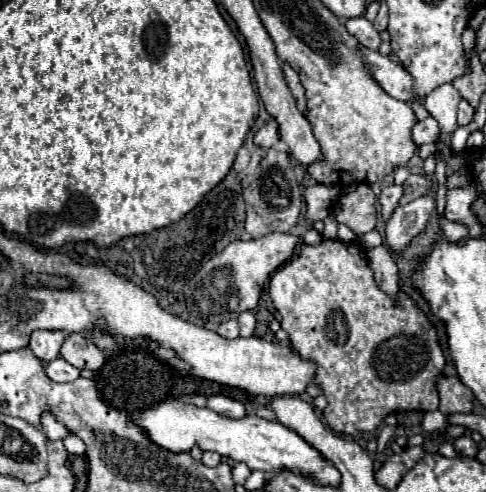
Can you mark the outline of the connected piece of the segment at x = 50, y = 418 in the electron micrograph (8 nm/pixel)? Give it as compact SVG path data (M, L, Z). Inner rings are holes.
M45 412L45 414L43 414L43 418L41 418L41 428L43 428L43 432L45 432L45 436L47 436L49 440L63 440L63 438L69 434L69 430L67 430L61 422L57 422L51 412Z

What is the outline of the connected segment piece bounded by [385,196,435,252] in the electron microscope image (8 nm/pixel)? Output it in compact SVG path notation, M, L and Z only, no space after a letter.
M429 196L417 198L407 206L397 206L389 216L385 228L385 238L389 248L393 252L401 252L411 242L411 238L425 228L433 210L435 210L435 200Z

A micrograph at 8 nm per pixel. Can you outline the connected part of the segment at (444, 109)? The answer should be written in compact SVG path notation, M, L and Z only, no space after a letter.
M441 84L435 88L425 100L425 108L439 122L443 134L453 134L457 130L457 104L461 102L461 94L451 84Z

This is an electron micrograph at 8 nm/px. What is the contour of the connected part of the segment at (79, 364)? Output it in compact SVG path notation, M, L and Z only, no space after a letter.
M69 334L61 348L61 358L79 370L99 370L105 362L105 352L97 348L85 334Z

